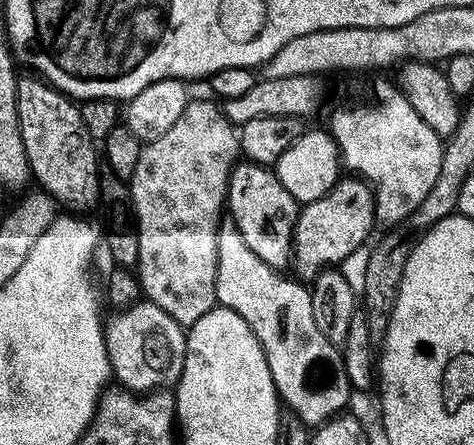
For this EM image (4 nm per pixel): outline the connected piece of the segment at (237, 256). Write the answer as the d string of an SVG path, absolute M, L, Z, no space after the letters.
M231 221L221 222L216 302L234 310L250 325L265 351L281 404L309 428L315 429L347 408L354 388L348 382L341 348L334 346L314 321L311 290L303 282L292 279L287 279L284 273L266 265L262 257L255 255Z

